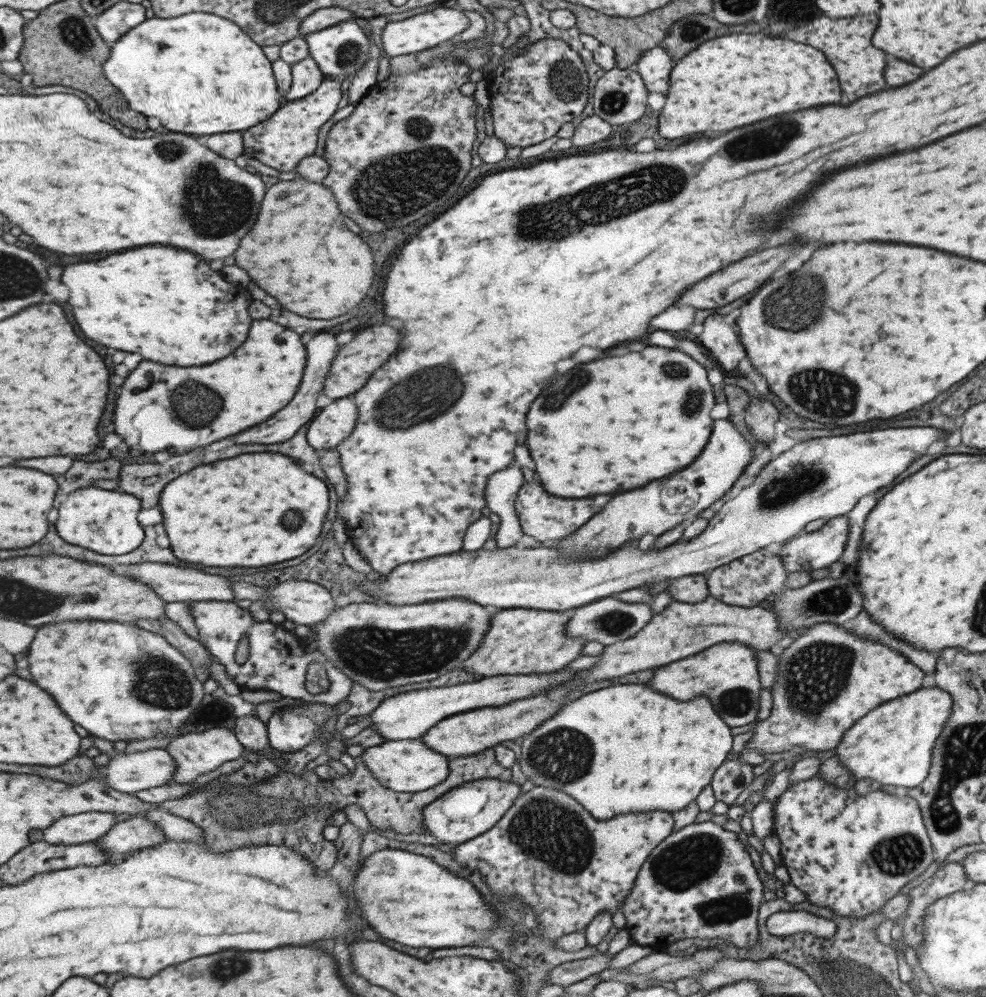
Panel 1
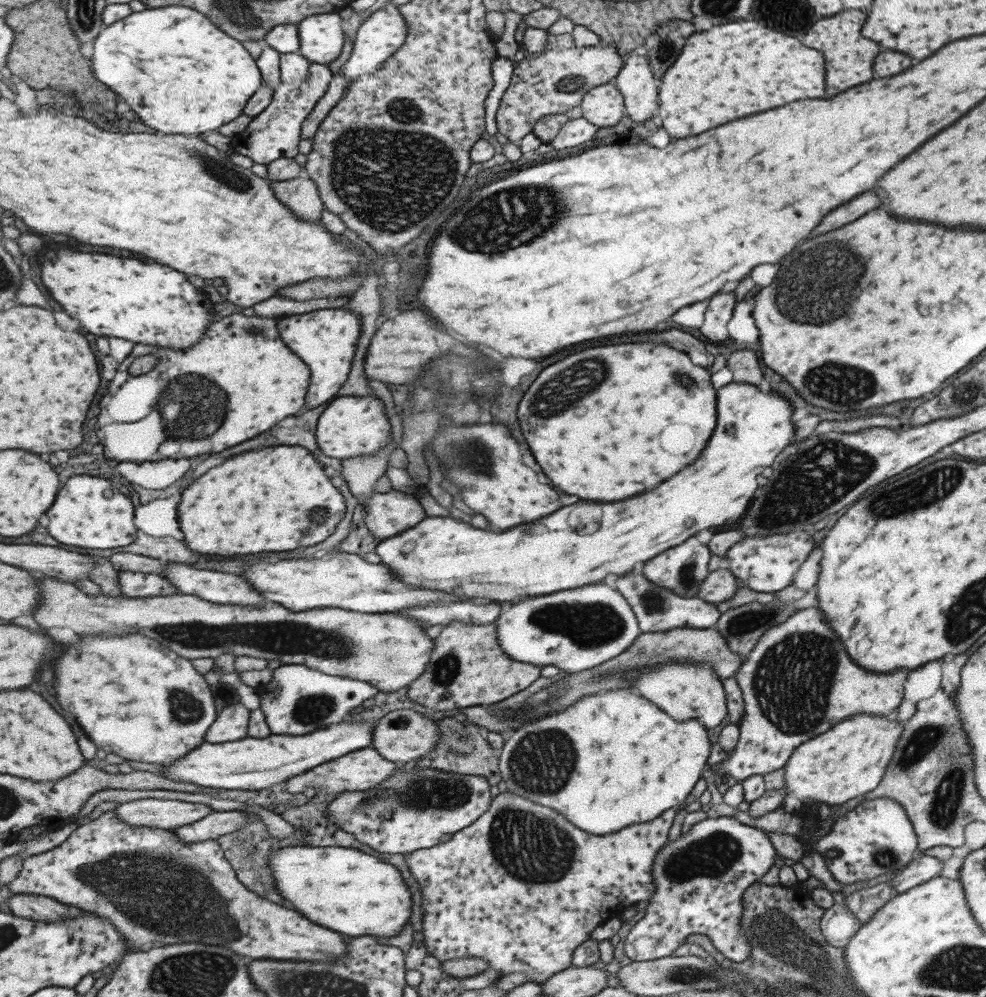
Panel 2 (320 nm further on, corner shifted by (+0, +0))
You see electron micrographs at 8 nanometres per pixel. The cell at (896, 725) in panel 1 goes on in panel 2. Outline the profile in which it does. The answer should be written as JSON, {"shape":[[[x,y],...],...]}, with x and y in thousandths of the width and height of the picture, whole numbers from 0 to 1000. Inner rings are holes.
{"shape":[[[870,716],[810,746],[793,768],[795,799],[792,807],[795,813],[804,816],[815,802],[846,807],[883,794],[903,765],[916,729],[917,725],[907,723],[905,717]]]}

